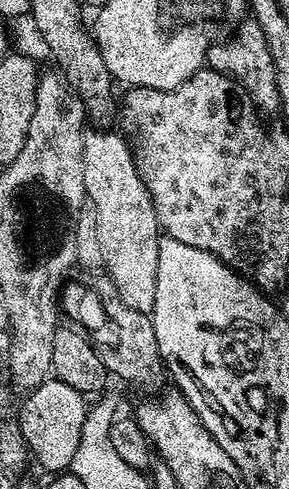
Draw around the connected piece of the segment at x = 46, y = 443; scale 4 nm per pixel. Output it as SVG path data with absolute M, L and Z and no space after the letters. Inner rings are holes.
M50 377L28 392L21 407L21 432L32 458L38 459L49 473L61 473L72 468L73 458L79 449L79 437L83 433L83 421L87 410L86 396L71 389L63 381Z

